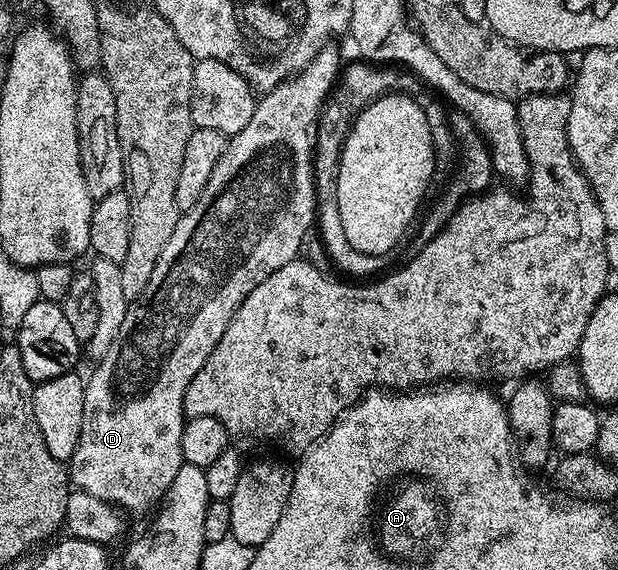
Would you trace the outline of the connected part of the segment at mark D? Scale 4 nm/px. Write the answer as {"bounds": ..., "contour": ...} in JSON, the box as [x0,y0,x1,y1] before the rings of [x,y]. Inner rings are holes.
{"bounds":[69,43,340,514],"contour":[[[329,43],[300,73],[287,78],[276,89],[270,89],[268,93],[262,94],[256,100],[253,119],[249,119],[249,124],[241,131],[237,131],[237,135],[229,138],[221,159],[217,159],[217,167],[213,167],[213,175],[209,179],[205,191],[199,196],[195,206],[180,216],[173,235],[169,235],[169,243],[165,243],[165,251],[161,251],[161,259],[157,259],[157,267],[153,267],[153,275],[149,278],[145,291],[141,291],[141,295],[136,301],[128,304],[125,323],[121,323],[121,331],[117,335],[117,339],[113,339],[113,347],[109,347],[109,351],[105,351],[105,355],[98,358],[96,365],[99,366],[92,371],[91,378],[89,376],[86,378],[85,415],[81,423],[81,439],[77,451],[71,456],[69,462],[69,481],[75,489],[89,491],[89,495],[97,495],[97,499],[105,499],[110,505],[114,505],[128,514],[130,514],[129,512],[143,513],[146,509],[151,508],[154,510],[162,502],[163,496],[167,494],[169,483],[173,483],[173,475],[177,475],[179,468],[185,464],[181,451],[181,435],[185,424],[183,404],[185,403],[185,391],[189,387],[193,375],[197,375],[197,371],[201,371],[205,359],[209,359],[213,347],[217,347],[221,335],[225,335],[233,315],[241,307],[241,303],[245,303],[245,299],[251,294],[253,287],[265,283],[265,279],[269,279],[269,275],[273,275],[273,271],[281,271],[281,267],[285,267],[285,263],[296,260],[300,256],[299,248],[302,247],[307,232],[310,229],[312,232],[313,226],[316,224],[313,130],[319,120],[324,101],[327,100],[339,80],[340,72],[339,53],[334,49],[334,44]]]}

